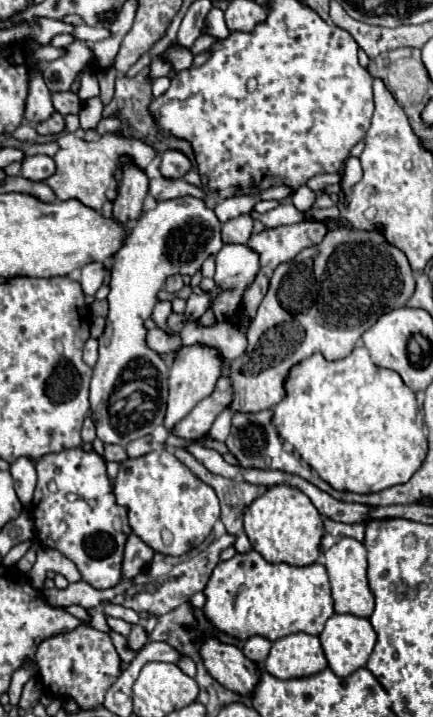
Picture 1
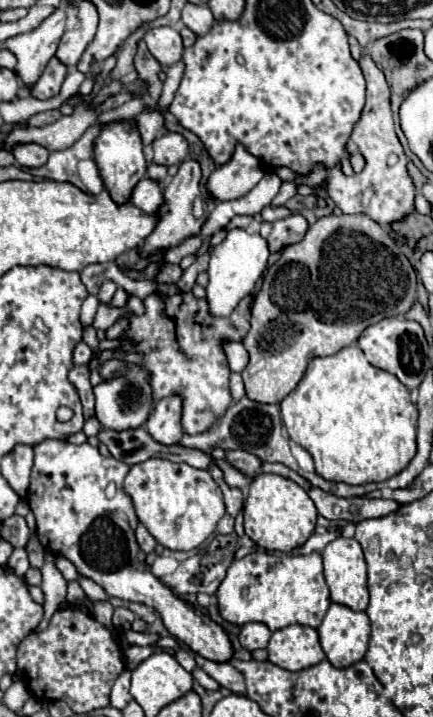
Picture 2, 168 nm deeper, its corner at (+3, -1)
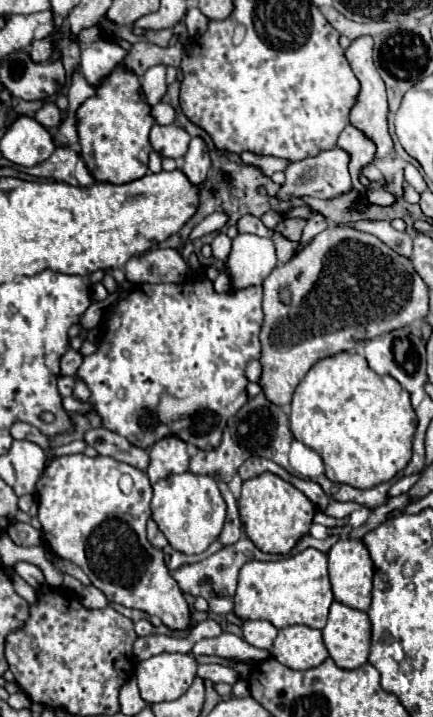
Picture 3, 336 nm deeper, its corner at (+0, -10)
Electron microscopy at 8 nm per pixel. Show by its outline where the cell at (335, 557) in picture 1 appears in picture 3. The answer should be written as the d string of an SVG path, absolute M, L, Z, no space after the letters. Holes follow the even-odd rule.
M346 539L338 541L330 551L328 551L328 573L330 573L330 583L334 591L334 599L342 605L348 605L358 611L368 611L372 603L372 575L374 575L374 565L368 555L368 549L364 547L362 541L356 539Z

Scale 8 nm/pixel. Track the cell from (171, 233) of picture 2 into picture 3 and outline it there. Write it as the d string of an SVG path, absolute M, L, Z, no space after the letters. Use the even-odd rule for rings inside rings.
M194 137L190 141L190 149L184 155L184 161L180 163L180 167L192 185L198 187L206 181L208 171L210 171L210 155L208 155L208 149L202 139Z

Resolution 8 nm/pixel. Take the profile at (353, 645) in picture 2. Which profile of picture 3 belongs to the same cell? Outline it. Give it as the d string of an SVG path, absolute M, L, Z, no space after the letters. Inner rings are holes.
M332 603L328 623L322 629L324 645L342 669L356 669L368 661L370 651L370 619L364 611Z

